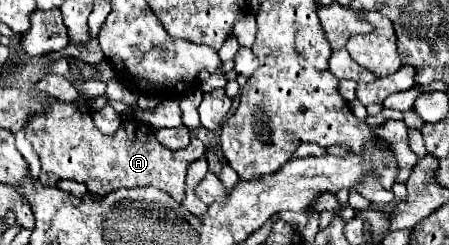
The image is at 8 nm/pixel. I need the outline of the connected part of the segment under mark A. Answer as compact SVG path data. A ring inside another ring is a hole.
M53 98L43 104L43 110L45 112L35 114L33 118L29 116L23 126L27 140L41 160L43 172L83 182L95 198L107 196L107 192L115 192L119 188L149 184L167 192L179 204L185 200L187 168L205 154L205 144L195 134L191 134L191 142L185 150L171 150L155 138L155 130L151 126L135 118L119 126L113 136L107 136L95 128L91 112L81 112L75 102Z

